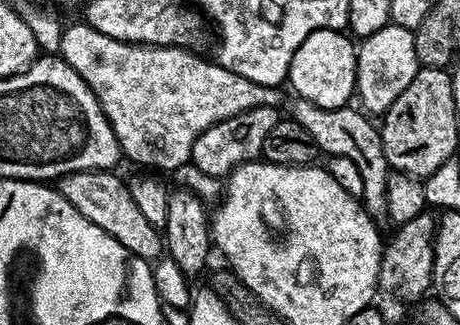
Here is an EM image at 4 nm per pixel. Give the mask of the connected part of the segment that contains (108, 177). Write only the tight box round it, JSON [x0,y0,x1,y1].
[59,170,165,261]

